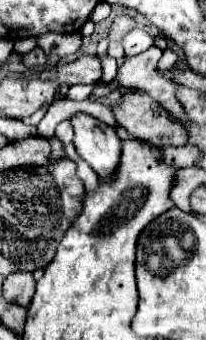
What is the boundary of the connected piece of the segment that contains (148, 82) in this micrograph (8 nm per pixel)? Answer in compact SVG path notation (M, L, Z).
M150 47L144 53L138 53L134 57L124 57L124 63L118 69L118 75L112 81L110 89L114 89L116 83L120 83L122 87L140 89L140 91L148 93L152 99L156 99L176 119L186 119L182 105L176 101L176 93L178 93L180 85L172 79L166 79L156 69L160 55L162 55L160 47Z

